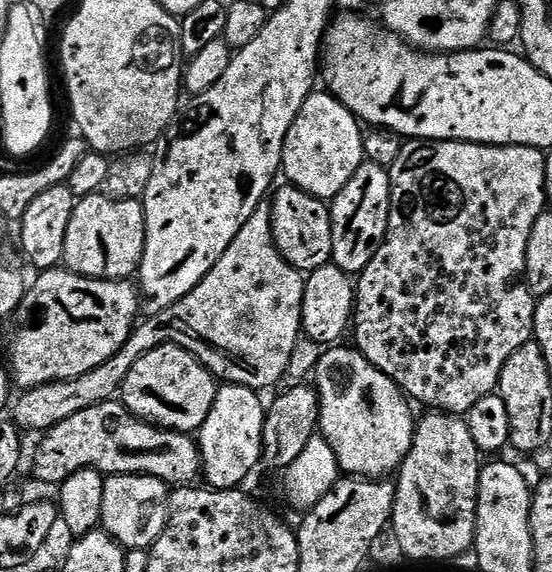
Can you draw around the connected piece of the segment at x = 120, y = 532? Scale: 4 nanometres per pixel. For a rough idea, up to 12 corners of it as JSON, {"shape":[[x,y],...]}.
{"shape":[[109,475],[101,529],[149,551],[170,519],[171,487]]}

